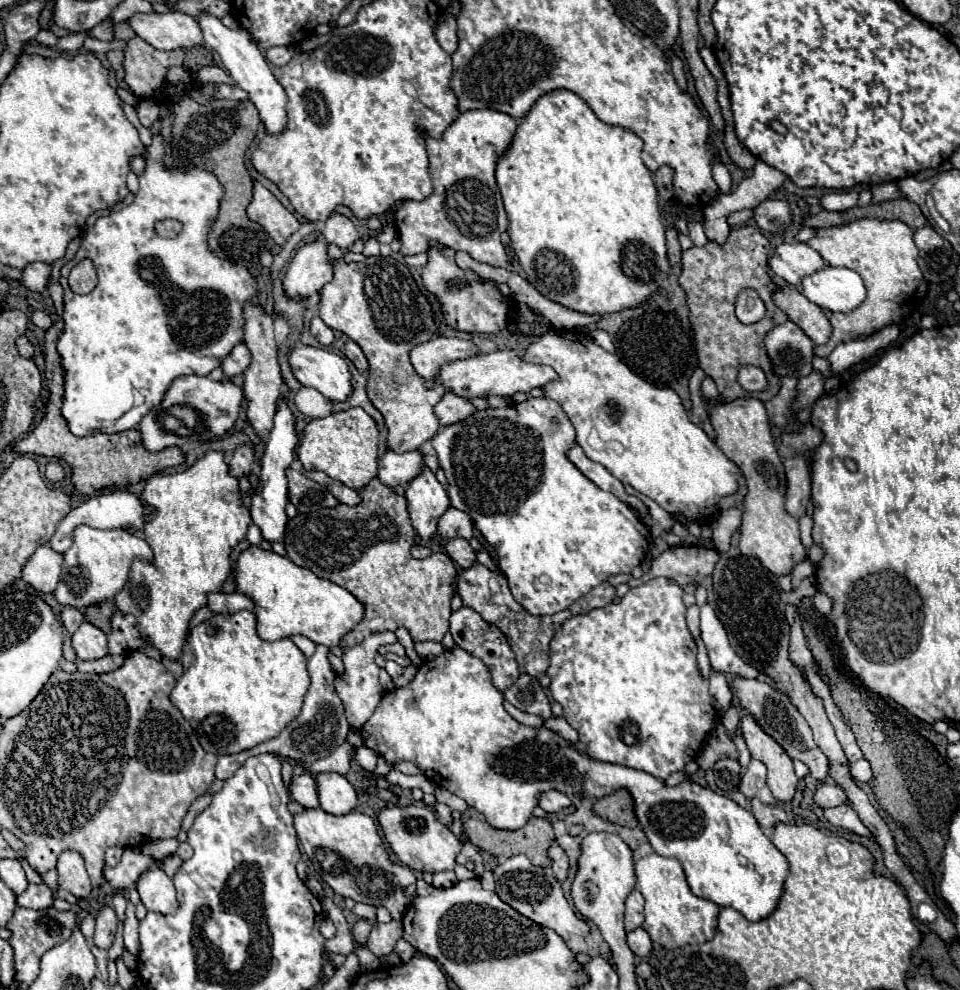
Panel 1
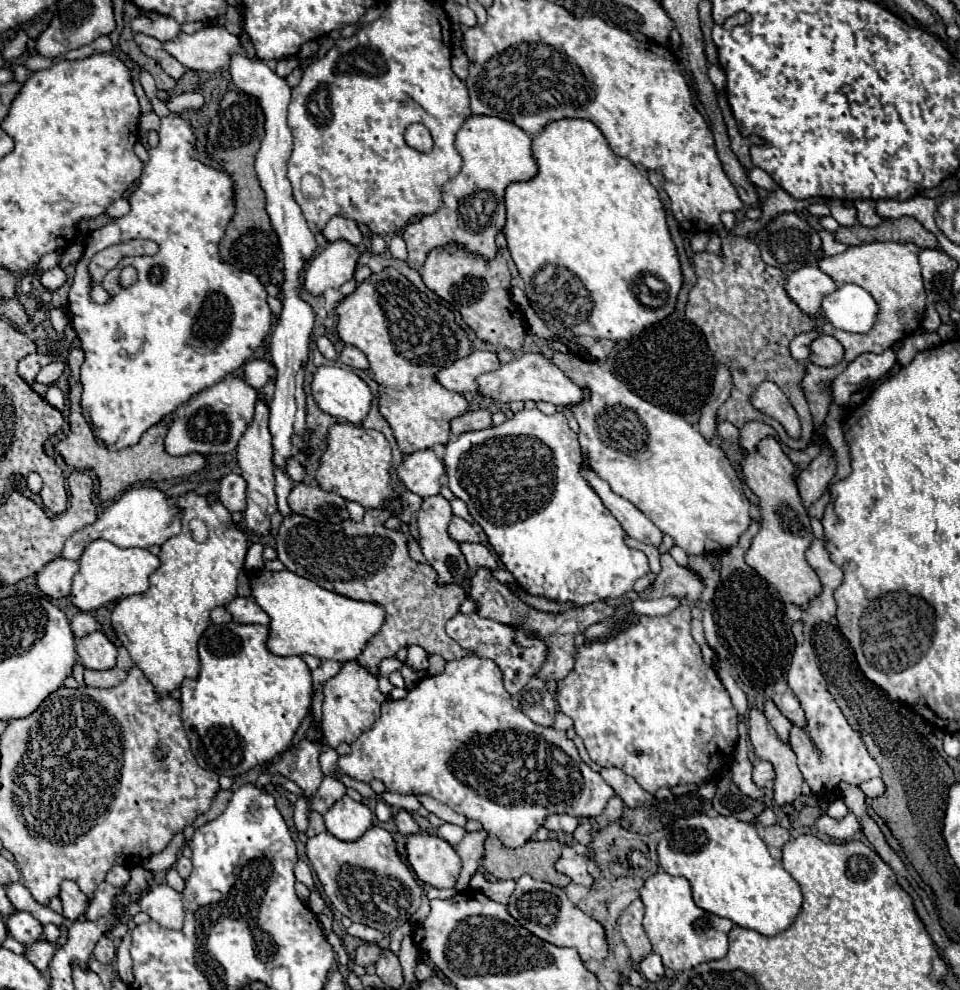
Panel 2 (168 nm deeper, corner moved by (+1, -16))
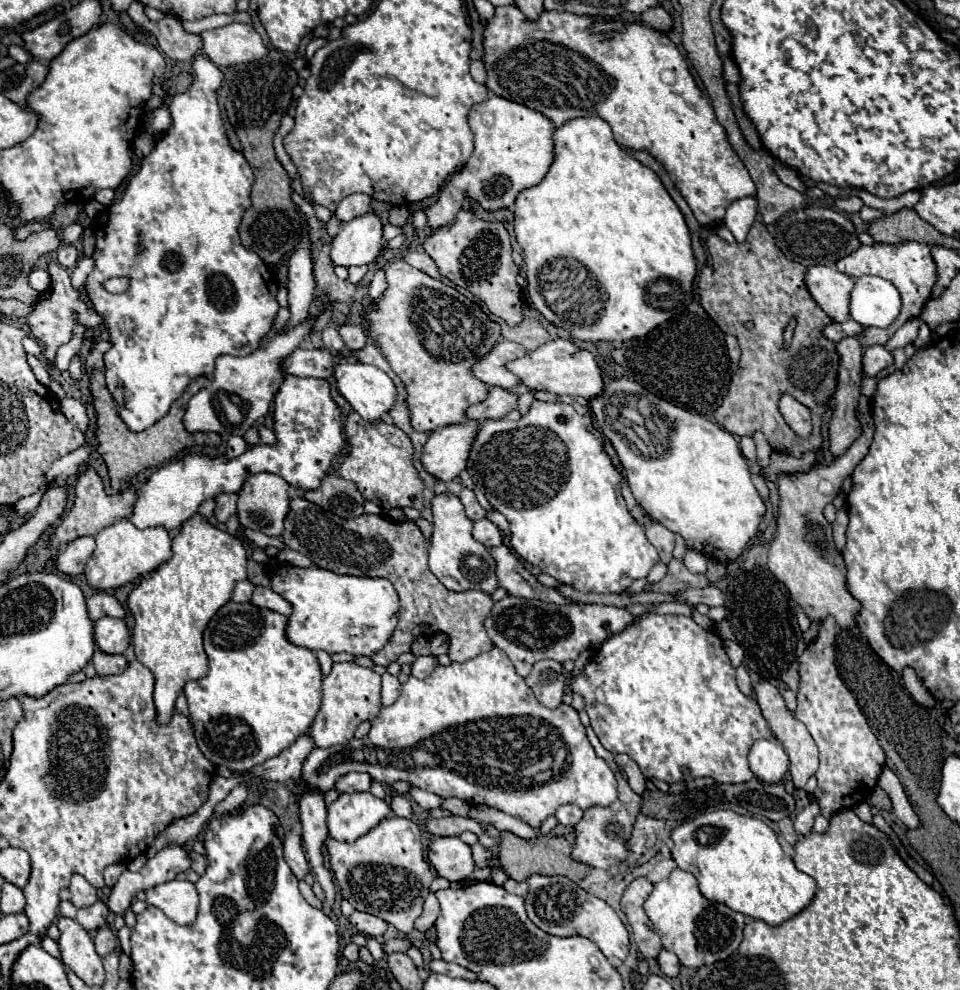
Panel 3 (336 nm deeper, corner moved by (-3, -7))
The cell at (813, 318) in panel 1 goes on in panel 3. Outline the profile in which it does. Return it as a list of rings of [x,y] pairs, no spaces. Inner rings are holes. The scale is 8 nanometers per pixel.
[[[847,337],[837,343],[837,351],[841,355],[841,367],[837,375],[837,389],[835,389],[835,411],[829,421],[829,443],[831,443],[831,453],[835,457],[843,455],[849,445],[861,435],[861,423],[857,419],[857,403],[861,397],[861,381],[863,381],[863,347],[857,339]]]

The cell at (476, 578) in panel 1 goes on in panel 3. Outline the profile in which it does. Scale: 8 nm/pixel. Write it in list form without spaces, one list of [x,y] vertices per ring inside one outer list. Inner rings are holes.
[[[507,545],[493,547],[491,555],[497,563],[499,585],[503,589],[507,589],[509,595],[517,595],[517,597],[525,597],[525,599],[539,599],[545,603],[559,603],[559,605],[573,603],[571,599],[563,597],[557,589],[543,587],[537,581],[537,577],[529,569],[525,569],[521,559],[517,559],[517,555]]]

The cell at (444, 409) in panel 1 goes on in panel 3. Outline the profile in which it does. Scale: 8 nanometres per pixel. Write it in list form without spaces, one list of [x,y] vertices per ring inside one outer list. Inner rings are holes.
[[[489,387],[489,397],[481,403],[475,403],[467,409],[467,419],[487,421],[487,419],[503,419],[509,411],[517,409],[517,395],[509,393],[503,387]]]

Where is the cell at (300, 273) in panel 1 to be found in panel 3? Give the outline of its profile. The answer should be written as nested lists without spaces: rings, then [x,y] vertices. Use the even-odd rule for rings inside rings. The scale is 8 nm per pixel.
[[[369,211],[349,223],[341,225],[339,235],[333,239],[331,259],[333,265],[369,265],[383,247],[383,221]]]

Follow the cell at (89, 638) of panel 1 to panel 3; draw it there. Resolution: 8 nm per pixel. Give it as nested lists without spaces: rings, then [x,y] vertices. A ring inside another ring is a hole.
[[[103,617],[95,621],[95,641],[105,653],[125,653],[129,645],[129,629],[123,619]]]

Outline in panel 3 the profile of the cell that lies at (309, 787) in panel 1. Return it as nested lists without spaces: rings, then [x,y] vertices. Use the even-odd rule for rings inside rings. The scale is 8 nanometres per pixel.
[[[347,773],[347,775],[343,775],[343,777],[337,781],[335,789],[337,789],[339,793],[369,791],[371,783],[373,783],[373,779],[371,779],[371,775],[367,775],[367,773]]]

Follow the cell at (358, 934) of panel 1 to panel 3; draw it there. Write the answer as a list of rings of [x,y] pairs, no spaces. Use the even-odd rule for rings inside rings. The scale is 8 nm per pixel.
[[[399,937],[389,939],[389,941],[383,945],[385,951],[407,951],[407,949],[411,949],[411,947],[413,947],[411,941],[407,941],[407,939],[399,939]]]

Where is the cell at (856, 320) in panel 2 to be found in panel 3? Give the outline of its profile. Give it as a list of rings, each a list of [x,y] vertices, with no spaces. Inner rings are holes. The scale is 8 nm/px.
[[[859,277],[851,295],[851,317],[865,327],[889,327],[901,311],[897,287],[883,277]]]

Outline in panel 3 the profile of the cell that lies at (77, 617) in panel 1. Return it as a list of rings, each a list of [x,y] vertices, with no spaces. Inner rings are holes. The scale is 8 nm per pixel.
[[[99,591],[93,597],[87,599],[87,607],[89,607],[89,617],[93,621],[109,615],[109,617],[125,617],[127,611],[125,607],[107,591]]]

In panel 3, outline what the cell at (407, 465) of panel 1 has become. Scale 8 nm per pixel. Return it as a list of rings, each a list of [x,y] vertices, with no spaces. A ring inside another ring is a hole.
[[[467,421],[435,429],[421,455],[427,471],[441,481],[455,479],[467,465],[467,455],[471,453],[471,443],[475,441],[479,427],[479,421]]]

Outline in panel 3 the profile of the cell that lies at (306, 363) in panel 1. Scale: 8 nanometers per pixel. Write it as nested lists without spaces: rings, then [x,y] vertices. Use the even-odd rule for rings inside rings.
[[[339,363],[335,367],[339,393],[369,423],[385,415],[397,397],[395,383],[379,367],[365,363]]]

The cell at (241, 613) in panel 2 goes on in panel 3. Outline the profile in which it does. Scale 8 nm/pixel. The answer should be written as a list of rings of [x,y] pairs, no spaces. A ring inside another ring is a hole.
[[[257,587],[251,603],[257,607],[267,607],[271,611],[277,611],[281,615],[291,615],[291,603],[287,603],[287,599],[283,599],[279,593],[275,593],[271,587]]]

